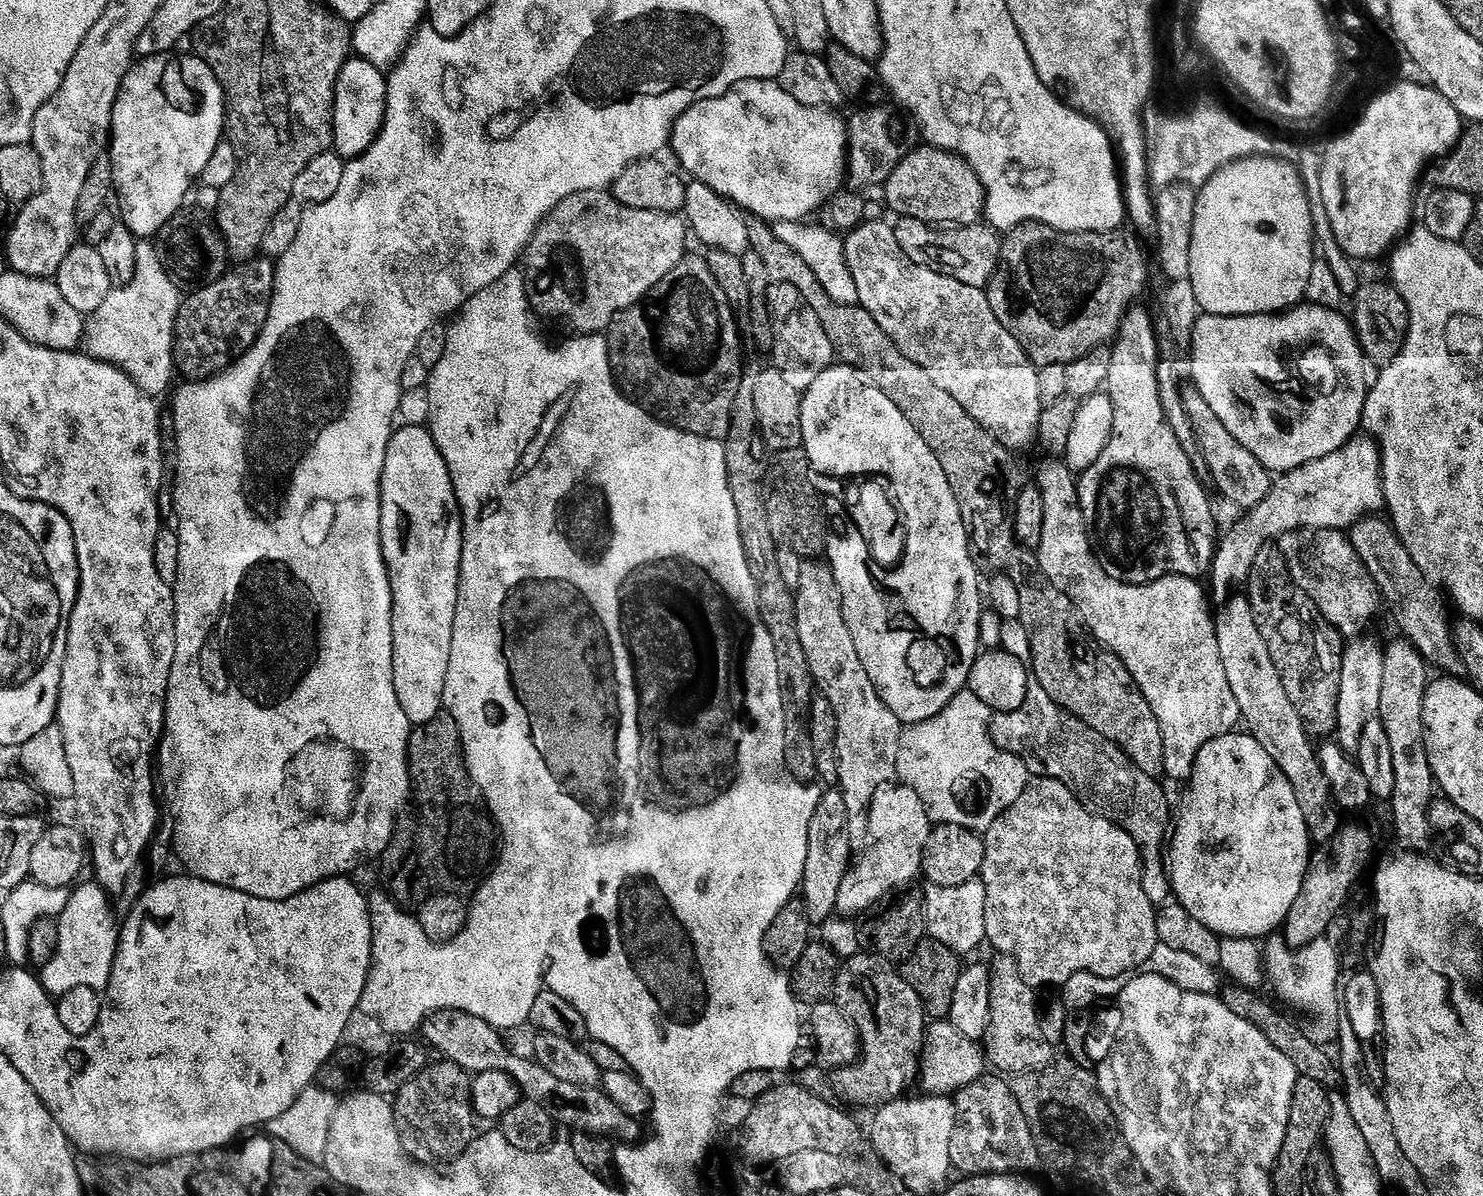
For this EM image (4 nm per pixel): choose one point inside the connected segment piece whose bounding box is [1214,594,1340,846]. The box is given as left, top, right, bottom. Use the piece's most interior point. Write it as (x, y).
(1265, 708)

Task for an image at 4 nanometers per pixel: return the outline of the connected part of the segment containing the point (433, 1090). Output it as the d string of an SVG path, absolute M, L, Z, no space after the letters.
M429 1063L424 1071L396 1093L392 1109L405 1155L425 1166L445 1166L459 1158L478 1135L478 1117L472 1111L472 1081L457 1064Z

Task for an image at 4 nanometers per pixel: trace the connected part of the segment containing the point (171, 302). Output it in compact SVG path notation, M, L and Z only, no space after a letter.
M141 239L136 246L134 278L128 284L113 287L106 302L87 317L84 330L87 355L121 368L143 392L160 398L168 387L173 387L176 315L181 299L181 289L157 256L155 243Z

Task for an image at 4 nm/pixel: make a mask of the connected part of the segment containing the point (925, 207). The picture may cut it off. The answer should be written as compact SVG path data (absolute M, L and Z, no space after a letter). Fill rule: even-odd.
M931 146L919 147L913 152L911 149L901 158L889 180L882 185L882 192L888 199L889 206L897 212L895 215L900 218L909 216L933 226L963 226L977 223L984 213L984 187L972 167L953 152L944 152Z

